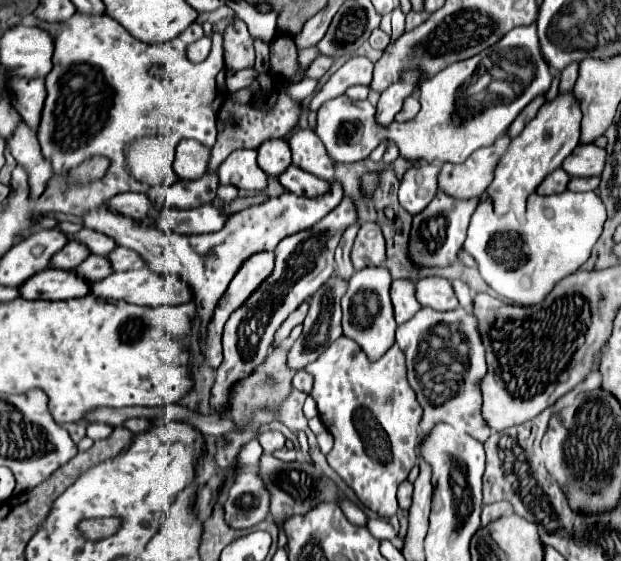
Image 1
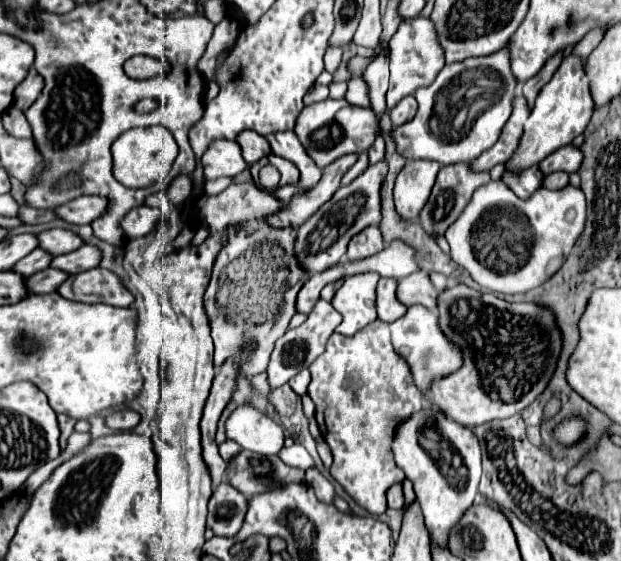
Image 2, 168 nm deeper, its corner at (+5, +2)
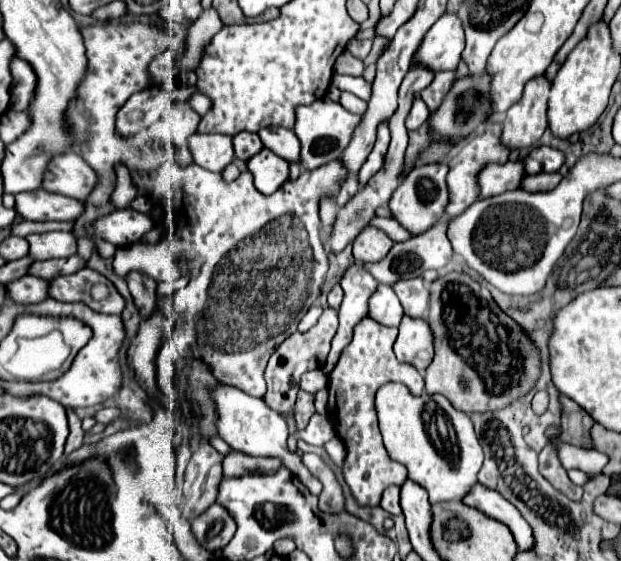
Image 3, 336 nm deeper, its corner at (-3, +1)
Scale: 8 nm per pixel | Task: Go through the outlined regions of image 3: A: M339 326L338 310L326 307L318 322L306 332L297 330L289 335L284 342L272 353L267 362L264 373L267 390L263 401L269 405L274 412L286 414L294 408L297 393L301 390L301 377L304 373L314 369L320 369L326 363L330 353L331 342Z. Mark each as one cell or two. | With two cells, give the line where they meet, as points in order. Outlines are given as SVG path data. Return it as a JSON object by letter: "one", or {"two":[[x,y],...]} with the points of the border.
{"A":"one"}

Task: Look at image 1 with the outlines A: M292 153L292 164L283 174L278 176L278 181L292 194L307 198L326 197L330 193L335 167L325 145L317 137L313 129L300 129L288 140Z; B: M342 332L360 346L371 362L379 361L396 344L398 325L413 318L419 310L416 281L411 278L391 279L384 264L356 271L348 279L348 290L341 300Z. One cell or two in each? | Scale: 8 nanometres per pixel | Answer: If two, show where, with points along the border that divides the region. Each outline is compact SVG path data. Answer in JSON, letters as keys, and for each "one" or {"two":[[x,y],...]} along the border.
{"A":{"two":[[292,163],[300,169],[329,181]]},"B":{"two":[[392,279],[389,297],[392,303],[394,320],[397,325]]}}

